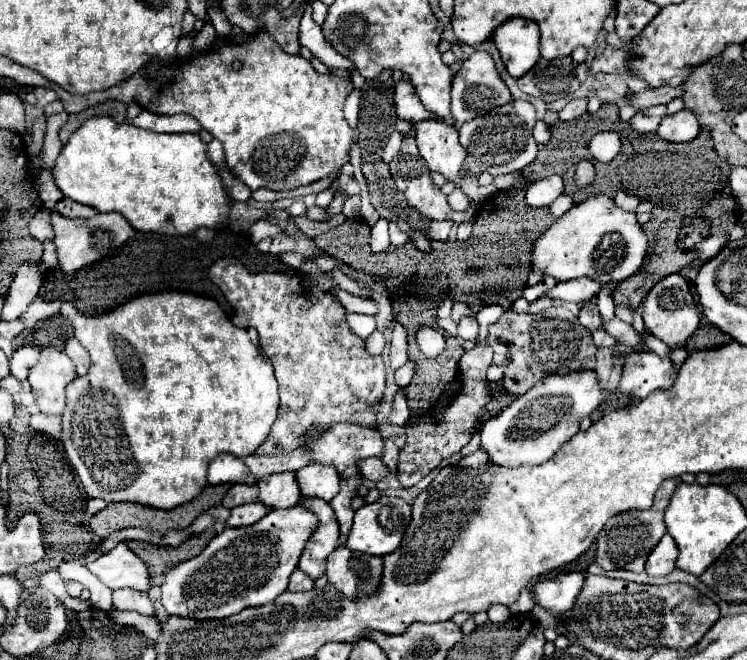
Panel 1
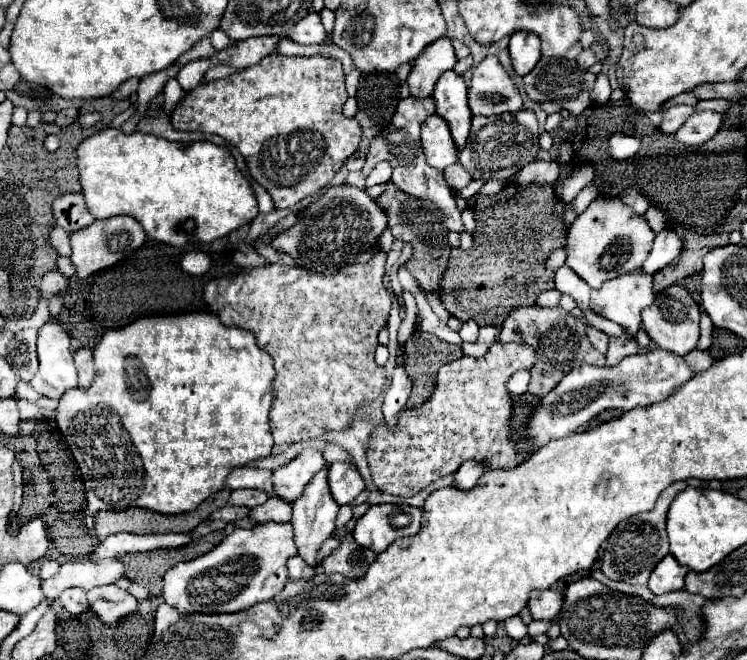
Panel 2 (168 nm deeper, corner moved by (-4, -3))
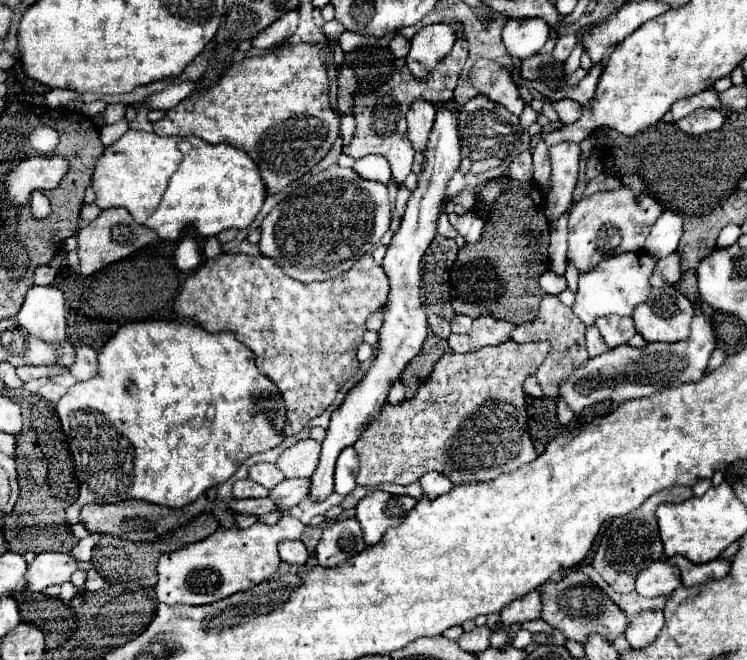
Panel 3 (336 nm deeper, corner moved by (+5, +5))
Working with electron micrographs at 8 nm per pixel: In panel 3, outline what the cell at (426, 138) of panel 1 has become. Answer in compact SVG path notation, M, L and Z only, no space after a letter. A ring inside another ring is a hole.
M424 98L414 100L414 104L410 106L406 120L408 120L408 140L412 144L414 150L424 152L426 150L426 142L428 142L428 134L434 126L434 118L436 118L436 108L434 104L430 104Z

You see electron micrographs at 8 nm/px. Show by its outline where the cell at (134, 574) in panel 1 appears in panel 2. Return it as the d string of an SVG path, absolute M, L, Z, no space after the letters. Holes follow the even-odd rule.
M117 558L97 562L67 562L59 568L57 576L43 580L43 594L45 598L57 600L59 594L69 586L91 590L95 586L115 584L119 578L125 576L125 570L125 564Z

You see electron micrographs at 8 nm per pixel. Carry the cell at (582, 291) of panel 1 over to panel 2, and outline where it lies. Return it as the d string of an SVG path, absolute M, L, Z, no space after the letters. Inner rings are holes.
M635 270L591 290L591 306L603 318L621 324L631 334L637 334L643 308L651 306L655 300L651 288L651 276Z

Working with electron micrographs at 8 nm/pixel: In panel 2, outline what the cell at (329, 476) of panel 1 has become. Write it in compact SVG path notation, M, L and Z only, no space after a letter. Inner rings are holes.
M343 462L329 464L327 480L331 496L337 504L351 504L365 490L363 478L353 464L343 464Z

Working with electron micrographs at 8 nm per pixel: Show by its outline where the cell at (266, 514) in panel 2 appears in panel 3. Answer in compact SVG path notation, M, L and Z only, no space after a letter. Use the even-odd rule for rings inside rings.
M294 478L294 480L284 480L278 484L278 488L270 490L270 496L278 500L280 512L290 510L298 502L302 502L310 494L310 478Z

